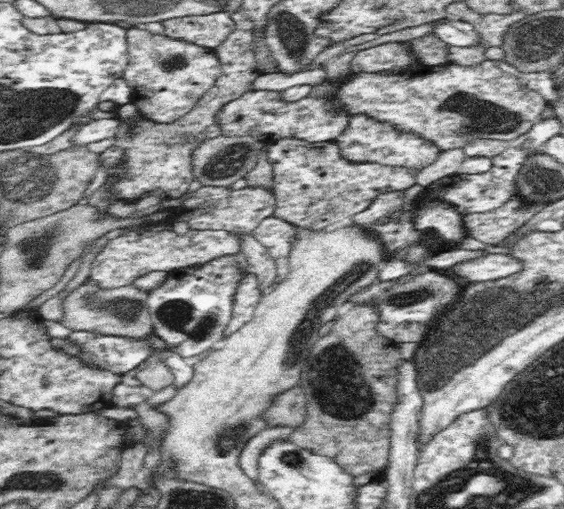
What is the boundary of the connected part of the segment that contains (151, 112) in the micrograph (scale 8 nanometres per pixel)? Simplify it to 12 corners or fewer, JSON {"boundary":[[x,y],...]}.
{"boundary":[[128,29],[124,79],[178,123],[222,77],[212,49]]}

